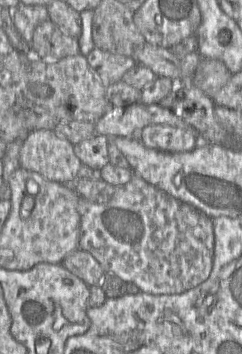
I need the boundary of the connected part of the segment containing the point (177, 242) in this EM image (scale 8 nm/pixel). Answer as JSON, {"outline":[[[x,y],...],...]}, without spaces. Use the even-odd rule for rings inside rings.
{"outline":[[[133,177],[127,184],[116,187],[113,197],[103,204],[79,198],[79,249],[89,252],[105,273],[133,282],[140,291],[150,294],[179,294],[204,282],[212,271],[214,253],[213,220],[190,204],[184,203],[149,184]]]}

